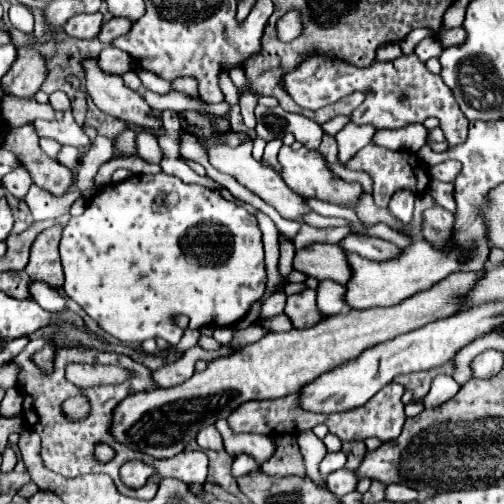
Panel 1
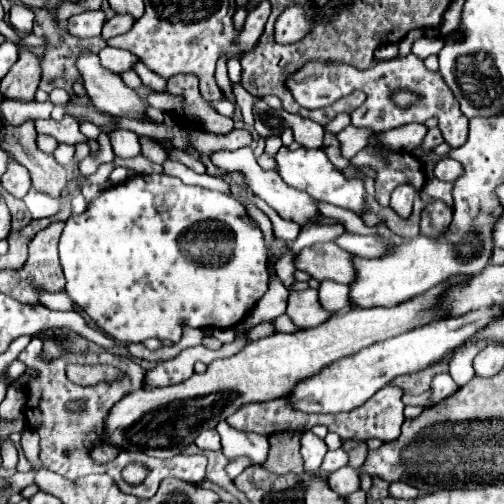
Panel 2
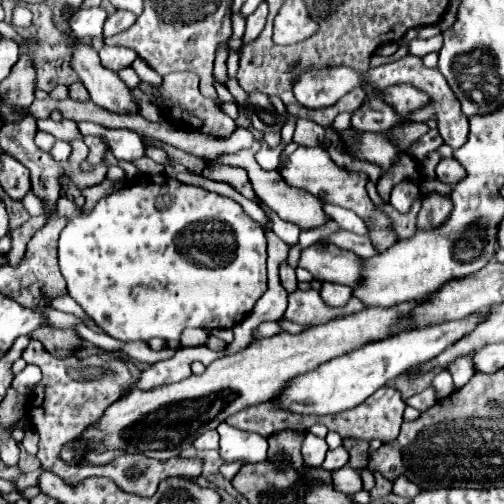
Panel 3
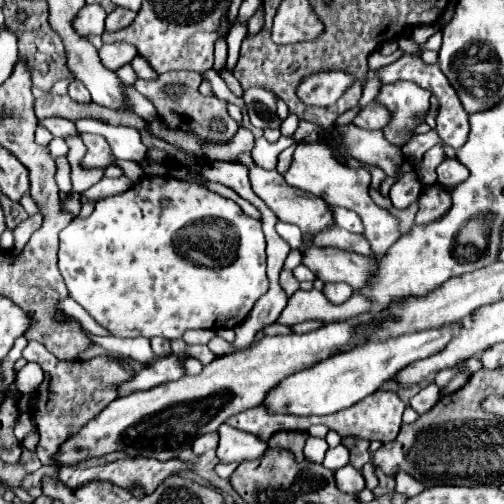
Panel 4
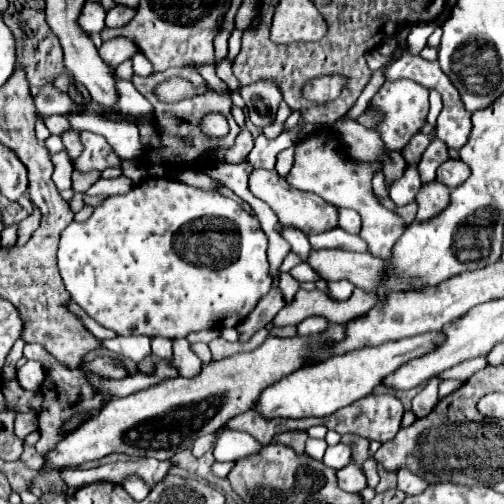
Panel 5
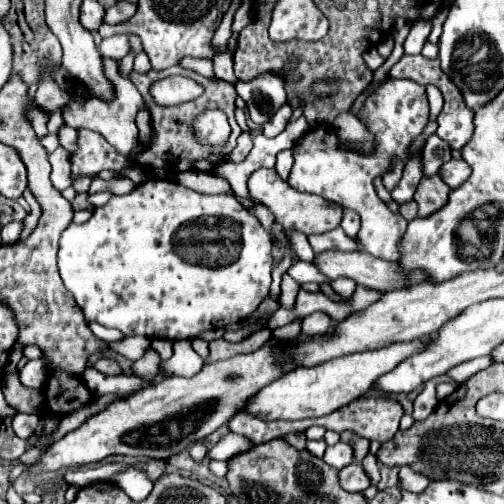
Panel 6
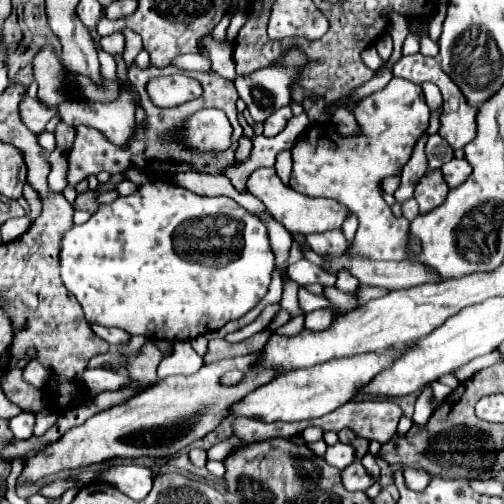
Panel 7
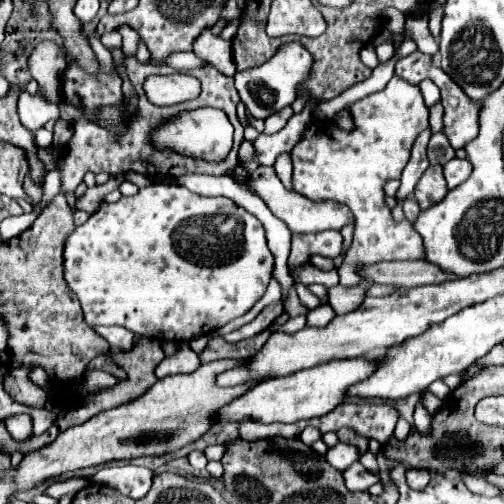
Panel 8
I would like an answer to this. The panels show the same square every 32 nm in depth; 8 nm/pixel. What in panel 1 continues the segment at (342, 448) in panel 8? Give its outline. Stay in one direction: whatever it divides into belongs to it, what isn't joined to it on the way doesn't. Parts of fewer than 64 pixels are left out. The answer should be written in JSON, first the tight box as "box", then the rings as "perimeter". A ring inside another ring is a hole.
{"box":[320,450,346,476],"perimeter":[[[342,450],[340,452],[328,452],[320,464],[320,472],[322,472],[322,476],[328,476],[330,472],[344,468],[344,464],[346,464],[346,454]]]}

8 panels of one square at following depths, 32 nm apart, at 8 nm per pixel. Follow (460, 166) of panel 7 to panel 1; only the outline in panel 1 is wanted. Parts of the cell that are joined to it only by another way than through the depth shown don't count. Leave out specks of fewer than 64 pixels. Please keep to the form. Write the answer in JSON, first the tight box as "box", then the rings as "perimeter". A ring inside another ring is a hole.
{"box":[430,160,460,182],"perimeter":[[[446,160],[446,162],[432,166],[430,174],[432,178],[438,178],[442,182],[454,182],[454,178],[460,174],[460,164],[456,160]]]}

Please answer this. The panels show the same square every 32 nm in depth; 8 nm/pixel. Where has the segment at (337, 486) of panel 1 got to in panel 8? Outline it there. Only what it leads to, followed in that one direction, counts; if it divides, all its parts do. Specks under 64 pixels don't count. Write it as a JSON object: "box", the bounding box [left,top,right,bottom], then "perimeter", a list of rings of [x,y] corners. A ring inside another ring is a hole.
{"box":[342,462,380,490],"perimeter":[[[354,462],[342,476],[344,476],[346,486],[350,490],[368,490],[372,484],[380,482],[380,476],[370,472],[370,470],[366,470],[360,462]]]}

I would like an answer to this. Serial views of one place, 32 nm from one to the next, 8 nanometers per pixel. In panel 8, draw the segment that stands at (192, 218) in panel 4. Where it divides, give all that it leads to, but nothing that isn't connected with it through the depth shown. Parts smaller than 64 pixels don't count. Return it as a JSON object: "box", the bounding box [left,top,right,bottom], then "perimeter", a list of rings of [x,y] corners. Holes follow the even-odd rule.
{"box":[64,184,274,342],"perimeter":[[[152,184],[148,188],[142,188],[136,196],[130,196],[130,198],[122,196],[114,204],[102,202],[98,212],[94,212],[82,226],[76,226],[76,230],[66,240],[66,248],[64,248],[64,270],[66,270],[64,278],[66,278],[68,286],[78,294],[86,322],[90,326],[116,324],[116,326],[124,326],[124,328],[136,332],[138,336],[156,338],[160,342],[164,342],[164,340],[168,340],[168,342],[190,342],[192,338],[210,334],[210,332],[222,328],[224,324],[228,324],[230,320],[244,316],[264,296],[266,286],[272,278],[270,276],[272,264],[274,264],[274,258],[272,258],[272,252],[268,250],[264,228],[256,220],[256,216],[252,216],[250,212],[246,212],[244,208],[234,204],[230,198],[198,196],[194,192],[188,192],[188,188],[164,186],[164,184]]]}

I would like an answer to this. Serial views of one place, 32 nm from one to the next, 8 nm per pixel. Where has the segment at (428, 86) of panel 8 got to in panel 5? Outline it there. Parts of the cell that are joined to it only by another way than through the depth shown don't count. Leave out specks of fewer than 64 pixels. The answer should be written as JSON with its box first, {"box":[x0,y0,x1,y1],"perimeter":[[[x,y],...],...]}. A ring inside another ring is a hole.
{"box":[428,90,442,125],"perimeter":[[[430,90],[430,114],[428,114],[428,122],[431,125],[436,124],[436,118],[442,110],[442,100],[440,100],[440,94],[436,90]]]}

